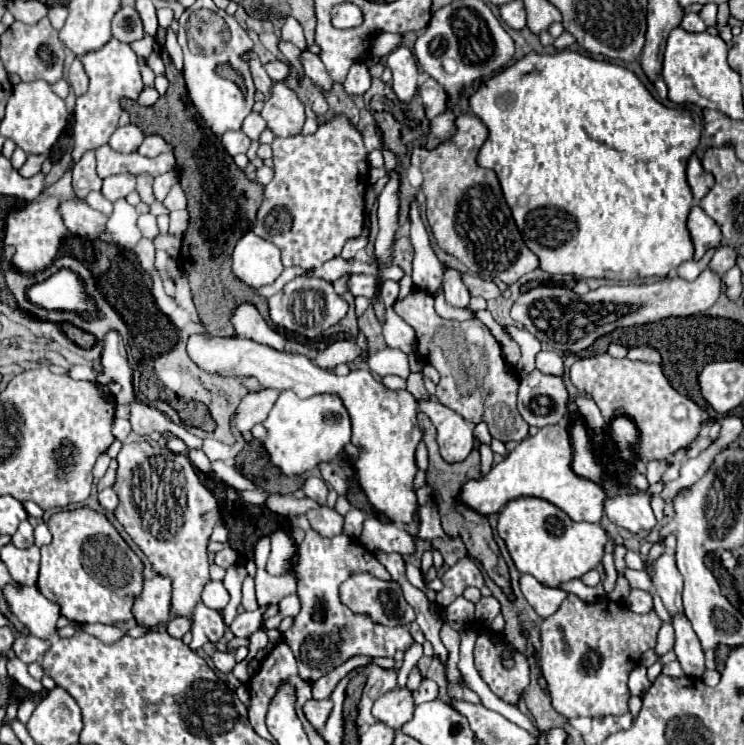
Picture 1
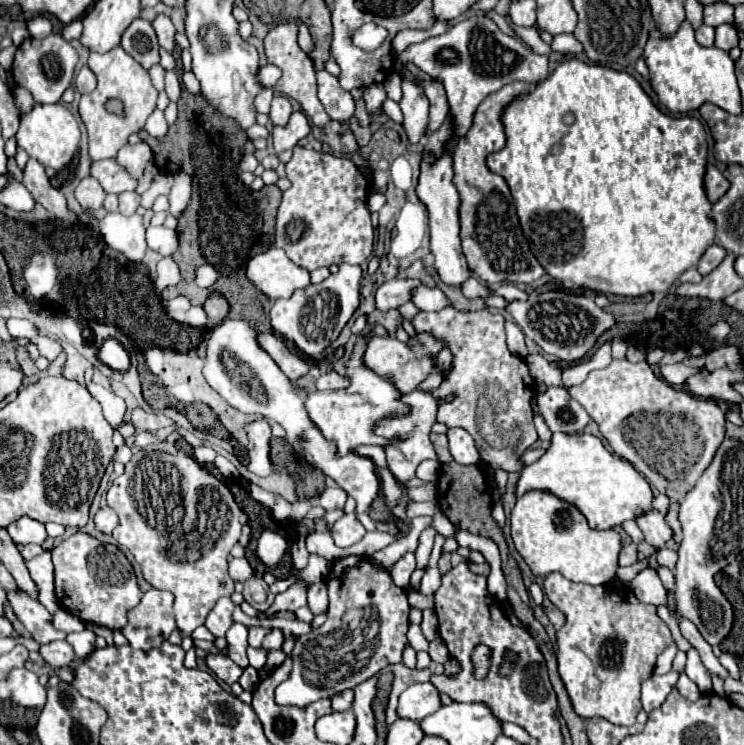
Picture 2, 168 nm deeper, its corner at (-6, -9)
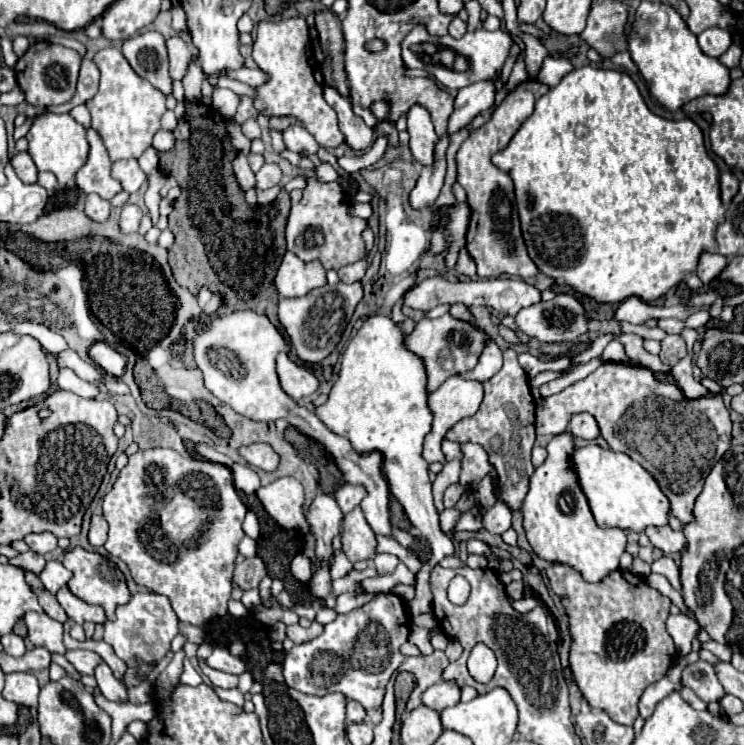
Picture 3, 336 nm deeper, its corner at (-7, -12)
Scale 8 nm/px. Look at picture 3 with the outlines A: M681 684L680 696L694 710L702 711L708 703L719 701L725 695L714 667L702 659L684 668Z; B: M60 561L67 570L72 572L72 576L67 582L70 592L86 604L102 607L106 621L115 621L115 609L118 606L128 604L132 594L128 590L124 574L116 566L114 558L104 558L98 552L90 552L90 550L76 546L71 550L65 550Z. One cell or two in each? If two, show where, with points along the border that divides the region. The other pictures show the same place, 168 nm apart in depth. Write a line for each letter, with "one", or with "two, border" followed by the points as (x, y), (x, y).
A: two, border (683, 687), (686, 685), (689, 687), (706, 704)
B: one

